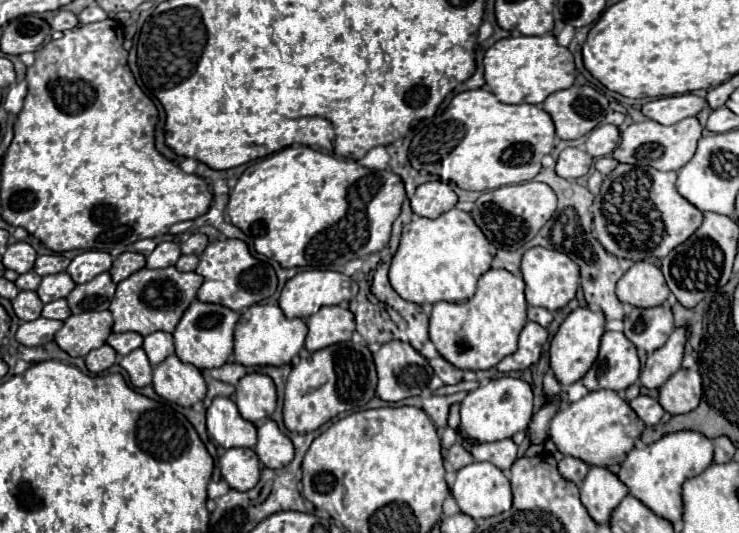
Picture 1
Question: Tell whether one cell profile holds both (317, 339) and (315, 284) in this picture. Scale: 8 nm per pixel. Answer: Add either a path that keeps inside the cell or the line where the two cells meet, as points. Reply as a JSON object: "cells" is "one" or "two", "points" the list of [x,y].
{"cells":"two","points":[[305,321],[310,316],[312,316],[312,314],[316,314],[316,312],[318,312],[318,310],[322,308]]}

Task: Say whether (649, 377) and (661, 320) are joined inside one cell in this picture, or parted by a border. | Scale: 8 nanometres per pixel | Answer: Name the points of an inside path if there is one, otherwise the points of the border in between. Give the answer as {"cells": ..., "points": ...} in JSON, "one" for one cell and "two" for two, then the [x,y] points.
{"cells":"two","points":[[645,356],[664,346],[675,330],[675,327]]}

